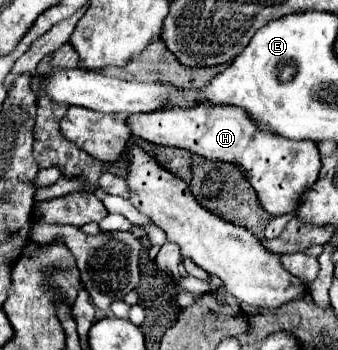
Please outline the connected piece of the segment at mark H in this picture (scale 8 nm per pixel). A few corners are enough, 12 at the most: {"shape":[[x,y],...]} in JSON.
{"shape":[[194,104],[130,114],[142,140],[242,168],[272,214],[294,214],[316,144],[248,112]]}

